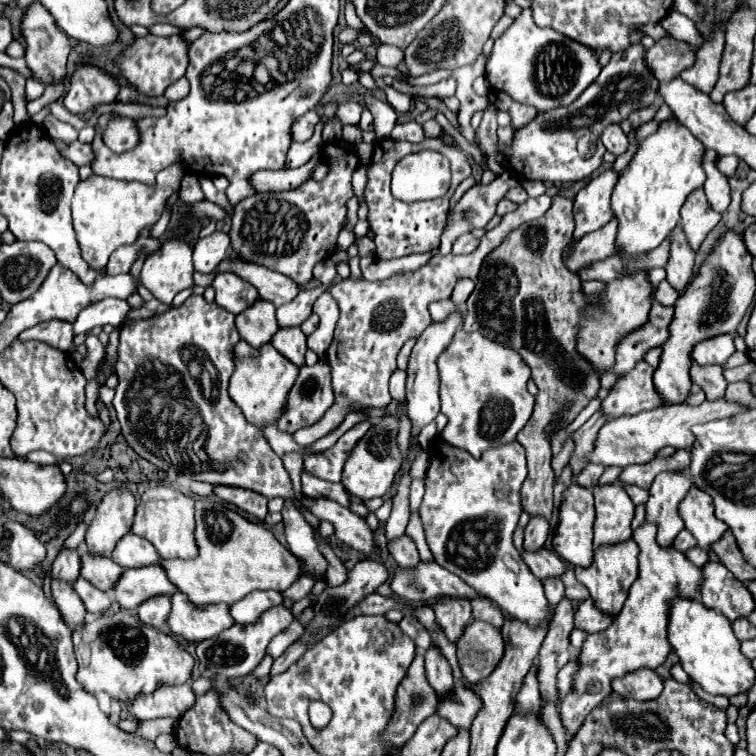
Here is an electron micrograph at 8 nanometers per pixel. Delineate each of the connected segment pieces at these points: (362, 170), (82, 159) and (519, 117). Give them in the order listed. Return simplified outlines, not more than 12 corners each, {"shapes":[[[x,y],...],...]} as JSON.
{"shapes":[[[366,165],[354,171],[352,187],[358,201],[364,199]],[[56,143],[78,167],[92,165],[96,153],[90,143]],[[496,93],[500,109],[512,117],[512,129],[520,129],[536,117],[534,107],[522,107]]]}

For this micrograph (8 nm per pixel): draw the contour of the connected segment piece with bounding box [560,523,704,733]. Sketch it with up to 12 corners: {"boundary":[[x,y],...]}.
{"boundary":[[632,533],[640,571],[630,595],[578,653],[560,705],[566,733],[610,695],[610,679],[662,665],[674,599],[696,599],[702,571]]}

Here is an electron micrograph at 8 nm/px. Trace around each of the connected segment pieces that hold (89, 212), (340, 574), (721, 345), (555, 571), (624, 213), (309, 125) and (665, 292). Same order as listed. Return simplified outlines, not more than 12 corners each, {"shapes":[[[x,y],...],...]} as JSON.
{"shapes":[[[184,171],[156,187],[98,175],[80,181],[72,219],[92,269],[160,219]],[[319,539],[318,550],[328,561],[326,579],[330,585],[341,585],[348,578],[344,563],[332,548]],[[732,335],[698,343],[692,359],[720,365],[734,353]],[[522,551],[538,579],[562,577],[568,569],[558,555]],[[678,121],[638,143],[612,193],[616,255],[654,251],[704,185]],[[316,111],[300,117],[292,127],[294,141],[308,141],[320,117]],[[668,281],[654,291],[654,299],[664,307],[674,307],[678,293]]]}

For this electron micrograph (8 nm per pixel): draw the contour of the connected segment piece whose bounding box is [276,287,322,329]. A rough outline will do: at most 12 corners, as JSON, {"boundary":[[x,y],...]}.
{"boundary":[[322,289],[300,295],[276,309],[278,325],[300,327]]}

